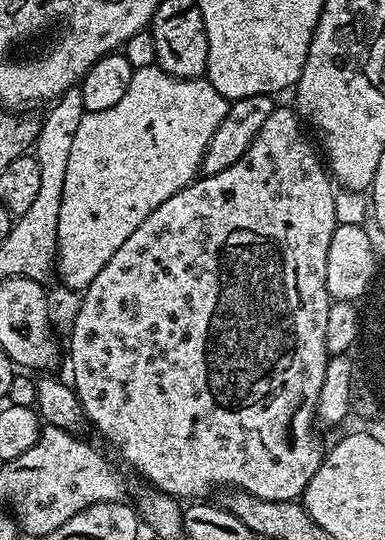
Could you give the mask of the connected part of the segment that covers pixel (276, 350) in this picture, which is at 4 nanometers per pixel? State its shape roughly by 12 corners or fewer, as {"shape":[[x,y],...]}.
{"shape":[[287,106],[82,291],[70,381],[154,489],[323,463],[337,190]]}

